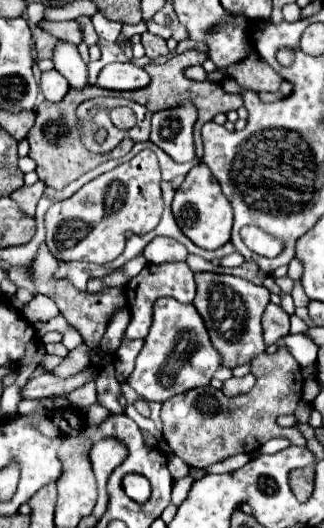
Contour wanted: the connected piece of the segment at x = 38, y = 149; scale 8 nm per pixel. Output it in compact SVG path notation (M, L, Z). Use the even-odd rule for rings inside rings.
M91 85L89 89L85 89L85 93L77 93L75 89L71 89L65 97L65 101L61 101L59 105L53 105L49 101L43 101L37 109L37 121L35 121L35 127L29 131L27 135L27 141L31 145L31 151L29 151L29 157L35 159L37 163L37 175L41 181L45 181L45 185L53 187L53 189L63 189L65 185L69 185L71 181L79 179L83 173L95 169L97 165L101 165L103 161L107 159L117 159L117 157L123 157L133 147L134 142L130 139L124 139L121 141L121 145L107 153L107 155L93 155L89 153L83 145L81 145L81 139L79 139L79 133L75 129L75 109L79 107L79 103L87 101L87 99L95 99L95 97L107 97L109 93L97 85Z

